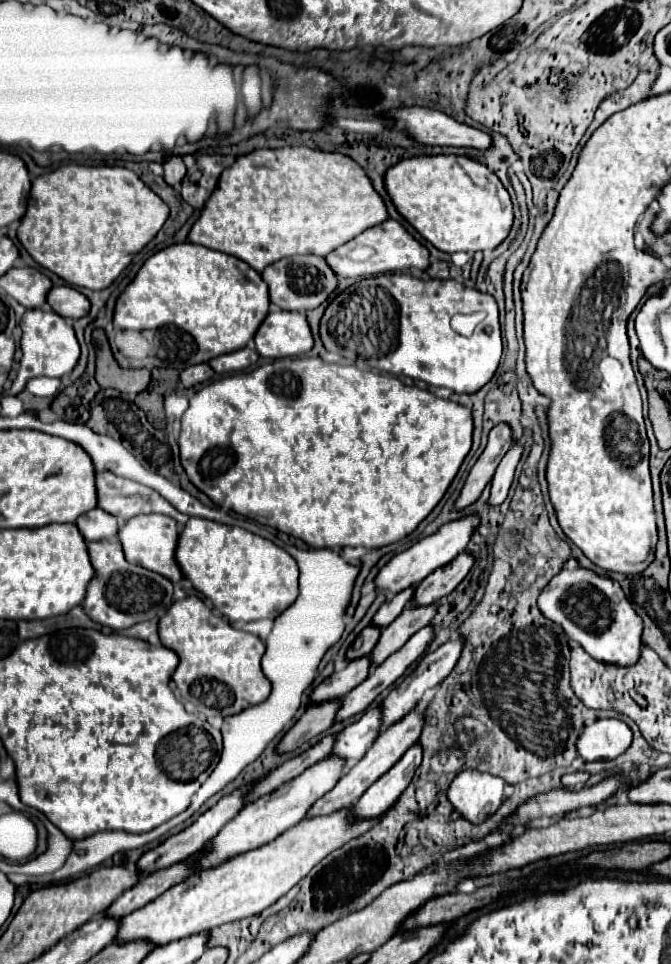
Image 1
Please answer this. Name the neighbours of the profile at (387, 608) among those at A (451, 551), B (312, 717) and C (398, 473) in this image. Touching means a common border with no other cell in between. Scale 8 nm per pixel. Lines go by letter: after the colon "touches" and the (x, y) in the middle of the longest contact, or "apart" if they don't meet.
A: touches (400, 591)
B: apart
C: apart

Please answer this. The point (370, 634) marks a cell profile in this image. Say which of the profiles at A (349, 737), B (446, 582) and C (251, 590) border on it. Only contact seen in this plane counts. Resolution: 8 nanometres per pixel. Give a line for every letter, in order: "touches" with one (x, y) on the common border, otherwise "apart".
A: apart
B: apart
C: apart

